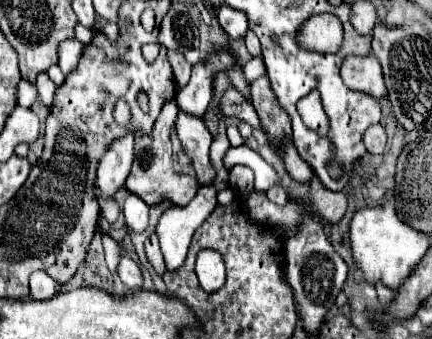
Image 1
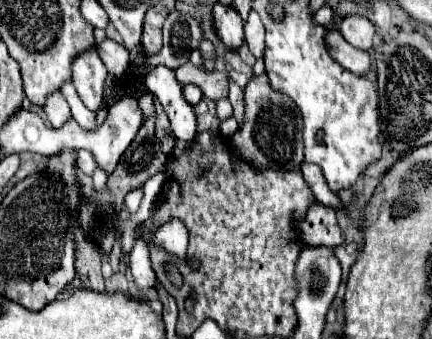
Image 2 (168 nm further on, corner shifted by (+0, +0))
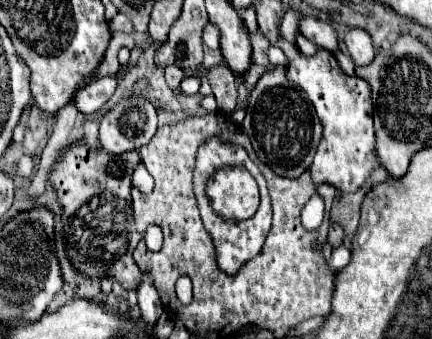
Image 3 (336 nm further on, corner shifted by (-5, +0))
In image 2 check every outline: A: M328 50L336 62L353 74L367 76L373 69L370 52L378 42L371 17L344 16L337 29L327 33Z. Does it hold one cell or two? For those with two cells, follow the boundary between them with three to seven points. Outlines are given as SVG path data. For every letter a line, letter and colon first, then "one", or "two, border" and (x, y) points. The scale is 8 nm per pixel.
A: two, border (337, 28), (350, 43), (360, 49), (370, 51)

